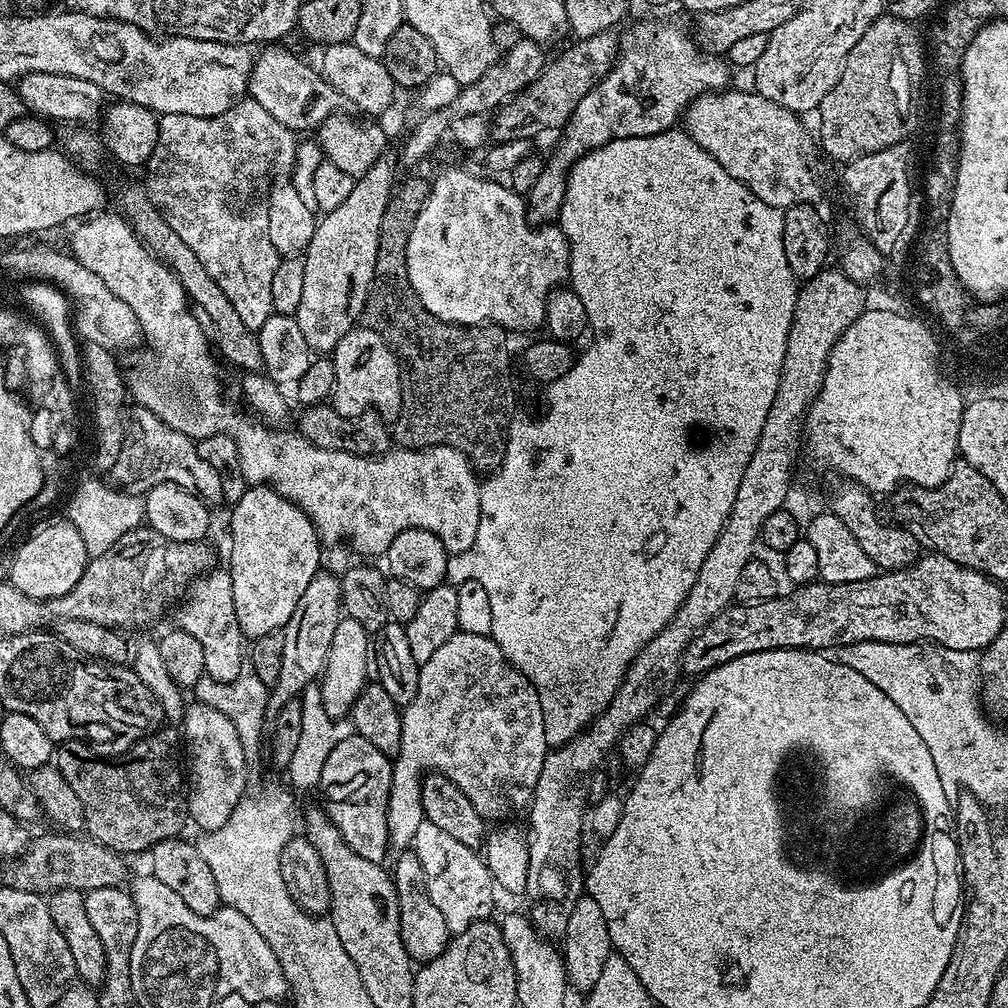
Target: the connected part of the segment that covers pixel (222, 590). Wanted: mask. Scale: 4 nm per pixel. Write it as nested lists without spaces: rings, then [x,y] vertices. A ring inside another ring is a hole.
[[[209,570],[188,585],[188,591],[184,593],[175,609],[177,612],[174,624],[202,644],[207,679],[224,684],[238,679],[242,671],[240,659],[243,656],[245,659],[246,652],[245,649],[244,652],[240,649],[242,633],[238,626],[238,618],[234,614],[232,575],[227,570],[216,571]]]

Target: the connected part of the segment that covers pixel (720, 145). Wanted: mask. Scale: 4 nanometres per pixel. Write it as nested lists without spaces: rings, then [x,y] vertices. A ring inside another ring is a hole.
[[[755,90],[732,91],[706,92],[697,96],[682,113],[683,131],[694,142],[698,142],[698,146],[702,146],[702,150],[706,150],[706,154],[710,154],[710,158],[714,158],[714,162],[718,162],[718,166],[722,166],[722,170],[730,174],[730,178],[742,182],[772,208],[783,210],[799,204],[815,205],[820,196],[820,184],[816,181],[816,172],[812,169],[811,162],[808,161],[808,136],[800,125],[801,117],[762,98]]]

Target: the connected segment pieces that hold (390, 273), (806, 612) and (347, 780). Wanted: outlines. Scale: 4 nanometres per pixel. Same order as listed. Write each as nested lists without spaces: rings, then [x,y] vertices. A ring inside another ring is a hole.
[[[412,174],[404,185],[395,189],[382,218],[380,249],[376,264],[382,264],[378,278],[372,278],[368,297],[364,302],[363,325],[379,333],[390,346],[400,363],[402,406],[398,418],[391,425],[390,436],[401,448],[437,448],[446,446],[458,450],[480,474],[491,474],[499,468],[506,454],[508,427],[517,415],[516,388],[512,385],[512,360],[508,357],[508,340],[505,329],[496,324],[465,326],[447,324],[434,318],[423,305],[417,289],[408,285],[410,269],[404,263],[410,230],[428,197],[429,181]]]
[[[921,555],[909,568],[884,570],[862,582],[813,582],[766,602],[733,602],[690,641],[684,651],[683,675],[699,678],[742,654],[775,648],[839,650],[858,642],[931,642],[959,652],[983,652],[1006,622],[1003,587],[946,555],[931,555]]]
[[[355,734],[341,735],[340,740],[330,750],[330,758],[322,766],[318,792],[324,795],[322,807],[340,834],[346,846],[370,862],[381,863],[384,854],[390,850],[386,806],[392,785],[393,761],[382,754],[366,738]]]

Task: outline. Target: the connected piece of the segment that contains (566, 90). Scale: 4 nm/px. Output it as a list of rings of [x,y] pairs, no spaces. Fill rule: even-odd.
[[[603,32],[585,40],[577,39],[557,60],[549,59],[543,71],[519,95],[513,96],[494,112],[496,125],[492,124],[490,136],[493,141],[523,140],[532,138],[535,132],[547,128],[563,129],[572,116],[574,106],[602,82],[602,78],[612,69],[618,55],[618,40],[612,32]]]

